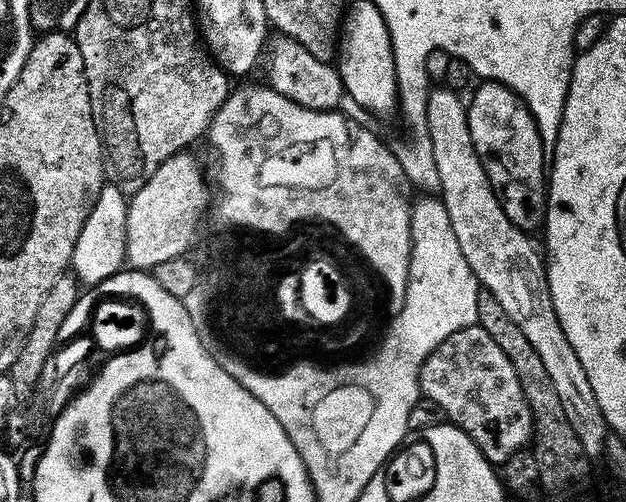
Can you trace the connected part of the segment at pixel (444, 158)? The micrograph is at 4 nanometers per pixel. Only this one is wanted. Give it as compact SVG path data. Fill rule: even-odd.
M436 87L429 92L424 108L428 147L440 180L438 193L446 207L446 215L450 215L450 227L454 227L458 247L462 247L462 255L466 255L466 263L470 263L470 271L474 271L477 282L489 289L498 303L502 303L506 315L514 319L514 324L534 347L534 352L542 358L566 419L570 419L570 427L574 427L578 443L582 443L582 451L586 451L589 459L603 458L610 430L602 415L602 407L598 407L594 387L590 387L590 379L582 363L578 363L578 355L574 355L574 347L570 347L570 339L566 339L566 331L562 331L562 323L558 323L548 286L545 258L538 245L536 250L535 243L528 238L531 236L506 219L506 211L502 211L490 187L490 179L478 159L478 151L474 151L468 110L465 102L460 102L460 97L459 92Z

